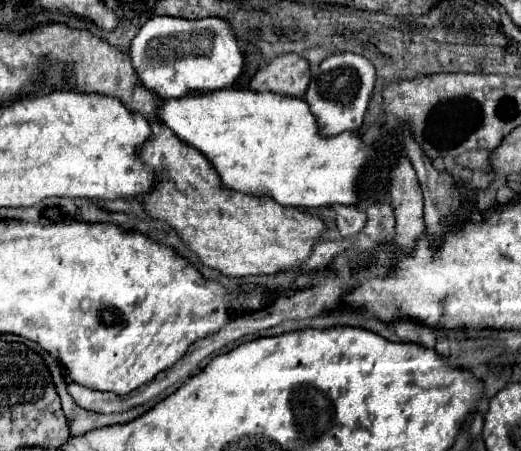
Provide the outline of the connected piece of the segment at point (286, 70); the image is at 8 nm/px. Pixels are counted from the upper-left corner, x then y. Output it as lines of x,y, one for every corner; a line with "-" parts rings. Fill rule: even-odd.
282,54
274,58
266,68
254,74
254,78
250,80
250,90
304,98
308,80
310,80
308,60
304,60
298,54

